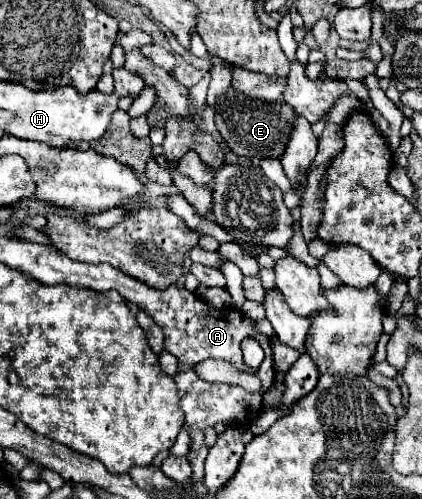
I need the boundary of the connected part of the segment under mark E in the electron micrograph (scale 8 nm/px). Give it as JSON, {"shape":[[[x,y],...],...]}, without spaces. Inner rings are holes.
{"shape":[[[232,86],[226,90],[226,94],[218,96],[214,106],[214,122],[222,136],[222,140],[228,144],[228,148],[240,156],[240,158],[280,158],[286,150],[292,122],[296,120],[296,110],[288,106],[286,102],[260,102],[252,100],[246,94],[240,94]]]}

